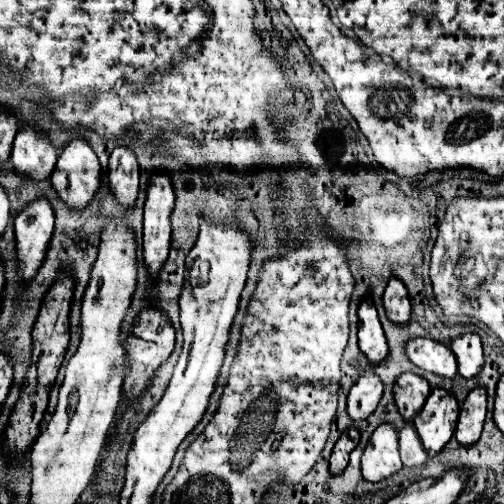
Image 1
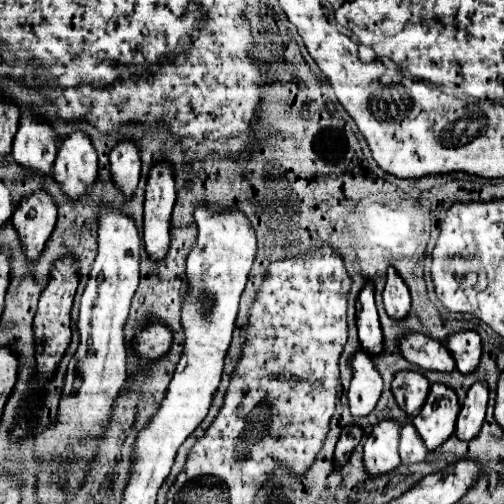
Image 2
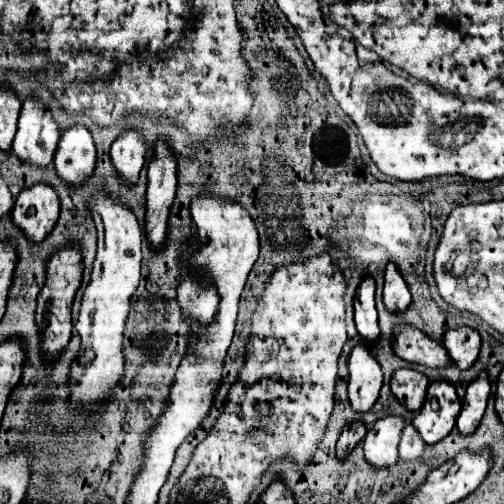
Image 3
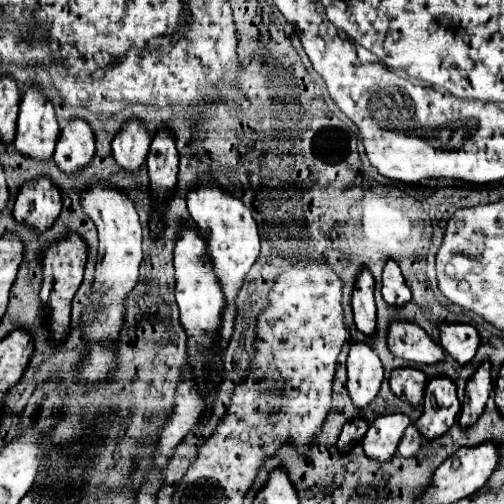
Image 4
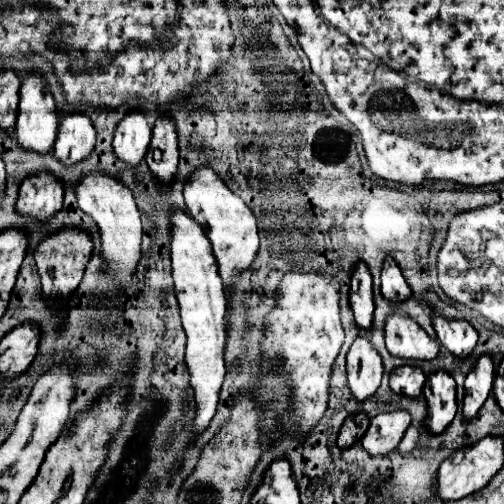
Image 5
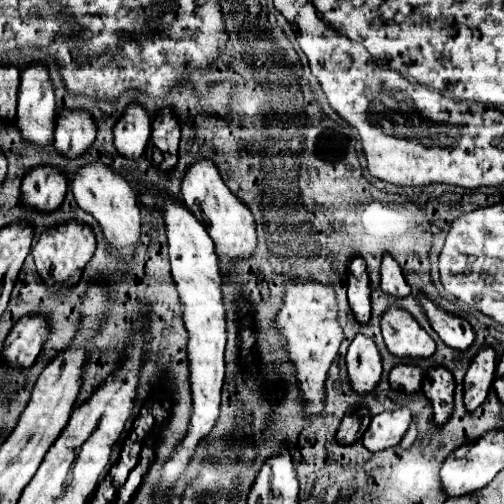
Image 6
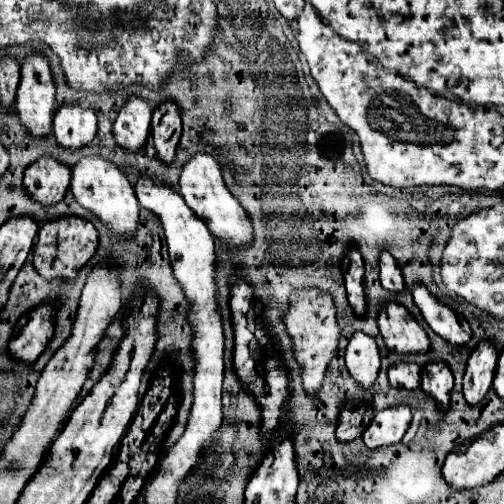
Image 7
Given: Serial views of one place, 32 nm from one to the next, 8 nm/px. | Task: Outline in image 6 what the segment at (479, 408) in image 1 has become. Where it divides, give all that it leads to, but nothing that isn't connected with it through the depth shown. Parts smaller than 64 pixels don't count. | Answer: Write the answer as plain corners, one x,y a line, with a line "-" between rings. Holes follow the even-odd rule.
484,346
476,352
476,356
470,362
470,368
464,376
464,404
470,412
484,402
484,398
488,396
492,388
496,356
498,354
494,352
494,348

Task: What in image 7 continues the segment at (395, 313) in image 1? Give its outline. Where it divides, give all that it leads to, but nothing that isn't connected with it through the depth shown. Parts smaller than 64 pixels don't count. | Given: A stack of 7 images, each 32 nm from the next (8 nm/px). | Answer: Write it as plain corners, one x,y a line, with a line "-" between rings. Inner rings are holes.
386,250
380,254
380,282
386,290
394,290
394,292
402,290
402,286
404,286
400,266
392,258
392,254

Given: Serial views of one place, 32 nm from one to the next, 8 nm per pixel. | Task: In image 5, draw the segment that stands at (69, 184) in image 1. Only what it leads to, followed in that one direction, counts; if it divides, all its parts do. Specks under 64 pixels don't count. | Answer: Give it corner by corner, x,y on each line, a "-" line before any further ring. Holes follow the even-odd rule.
82,112
64,114
56,134
54,156
64,164
74,164
78,160
84,160
92,152
94,142
96,130
86,114

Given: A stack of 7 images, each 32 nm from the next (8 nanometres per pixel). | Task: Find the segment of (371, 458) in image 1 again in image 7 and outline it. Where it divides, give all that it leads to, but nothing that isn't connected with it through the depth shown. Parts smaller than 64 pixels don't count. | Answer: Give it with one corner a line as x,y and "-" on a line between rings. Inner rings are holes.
406,404
390,406
374,414
370,426
364,430
362,438
368,448
380,448
384,444
400,442
412,420
412,408

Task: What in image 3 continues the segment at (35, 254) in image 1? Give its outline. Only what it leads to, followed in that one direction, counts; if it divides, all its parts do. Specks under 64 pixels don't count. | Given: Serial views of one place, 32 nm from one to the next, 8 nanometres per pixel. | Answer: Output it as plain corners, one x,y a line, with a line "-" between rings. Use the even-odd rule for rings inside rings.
40,182
20,192
14,202
12,220
30,236
32,242
42,242
44,236
54,228
58,214
58,194
48,184

